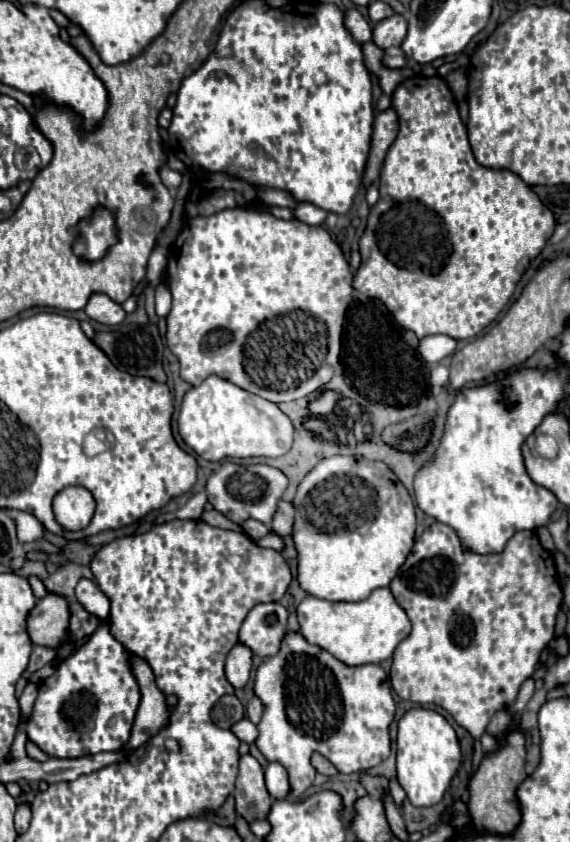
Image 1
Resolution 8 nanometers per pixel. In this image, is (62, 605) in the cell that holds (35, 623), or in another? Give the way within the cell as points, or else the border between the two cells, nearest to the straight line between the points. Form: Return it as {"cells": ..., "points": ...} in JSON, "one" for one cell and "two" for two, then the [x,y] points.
{"cells":"one","points":[[48,617]]}

